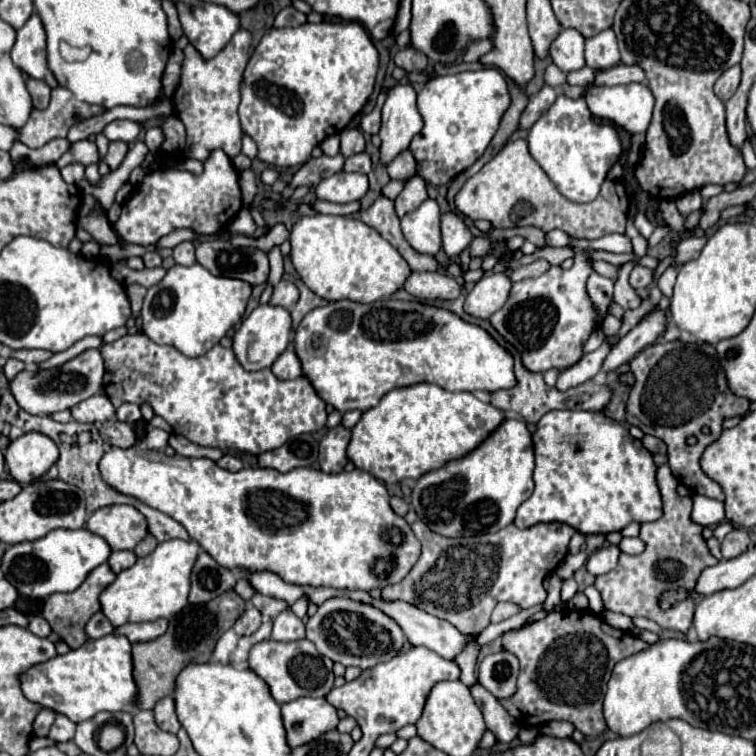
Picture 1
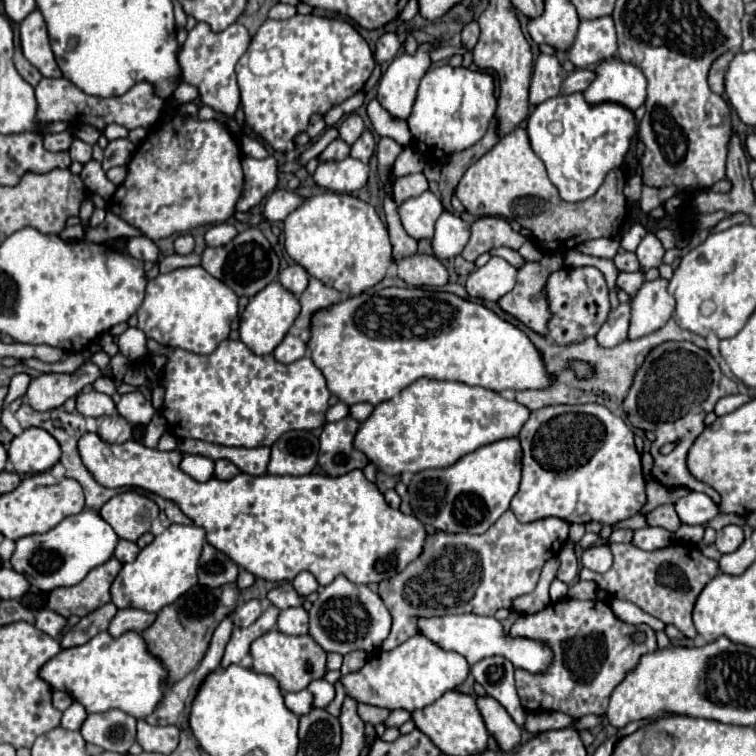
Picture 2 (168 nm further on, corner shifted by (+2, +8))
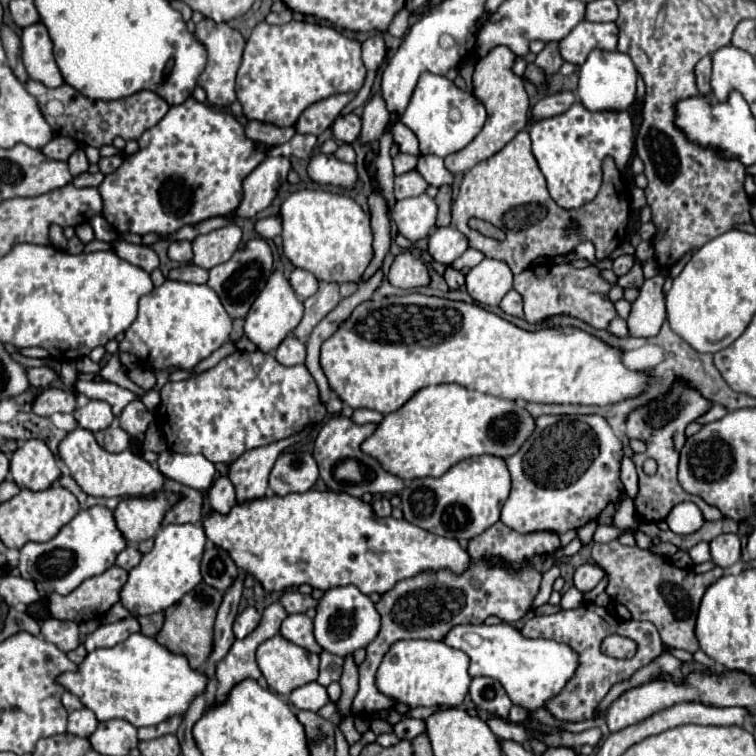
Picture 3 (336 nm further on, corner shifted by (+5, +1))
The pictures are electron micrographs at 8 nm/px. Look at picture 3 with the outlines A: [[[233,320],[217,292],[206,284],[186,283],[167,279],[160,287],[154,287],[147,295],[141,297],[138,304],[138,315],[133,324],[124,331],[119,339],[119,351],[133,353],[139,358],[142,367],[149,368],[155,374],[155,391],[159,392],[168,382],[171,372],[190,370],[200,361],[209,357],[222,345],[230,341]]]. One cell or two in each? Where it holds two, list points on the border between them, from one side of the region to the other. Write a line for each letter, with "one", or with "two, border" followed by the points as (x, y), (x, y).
A: one

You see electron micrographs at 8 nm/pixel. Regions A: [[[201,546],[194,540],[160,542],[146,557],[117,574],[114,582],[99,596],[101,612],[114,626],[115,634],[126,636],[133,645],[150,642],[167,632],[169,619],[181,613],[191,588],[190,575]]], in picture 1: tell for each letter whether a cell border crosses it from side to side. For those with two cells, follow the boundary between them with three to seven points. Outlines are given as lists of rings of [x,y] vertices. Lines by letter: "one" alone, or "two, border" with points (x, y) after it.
A: two, border (168, 619), (160, 617), (151, 621), (126, 622), (115, 629)

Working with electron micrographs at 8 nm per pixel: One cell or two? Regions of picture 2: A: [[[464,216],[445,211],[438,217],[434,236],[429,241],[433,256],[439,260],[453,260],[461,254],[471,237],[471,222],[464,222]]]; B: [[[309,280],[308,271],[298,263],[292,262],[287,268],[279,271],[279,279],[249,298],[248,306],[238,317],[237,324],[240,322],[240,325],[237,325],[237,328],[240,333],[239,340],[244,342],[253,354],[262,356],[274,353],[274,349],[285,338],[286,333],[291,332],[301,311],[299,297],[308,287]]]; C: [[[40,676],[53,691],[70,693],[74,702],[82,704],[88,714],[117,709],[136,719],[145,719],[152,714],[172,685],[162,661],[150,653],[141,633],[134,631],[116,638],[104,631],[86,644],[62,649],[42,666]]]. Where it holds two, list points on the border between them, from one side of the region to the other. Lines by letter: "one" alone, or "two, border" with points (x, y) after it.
A: one
B: two, border (279, 279), (285, 287), (298, 297)
C: one

